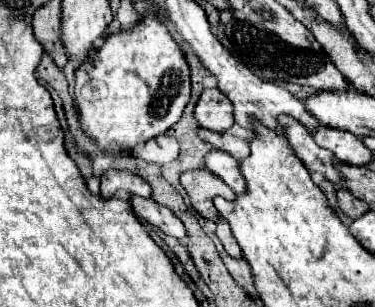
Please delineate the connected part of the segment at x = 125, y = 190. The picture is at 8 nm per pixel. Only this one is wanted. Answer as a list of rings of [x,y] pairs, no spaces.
[[[111,169],[103,175],[101,179],[101,197],[111,199],[111,197],[151,197],[151,187],[135,173],[131,171],[117,171]]]

